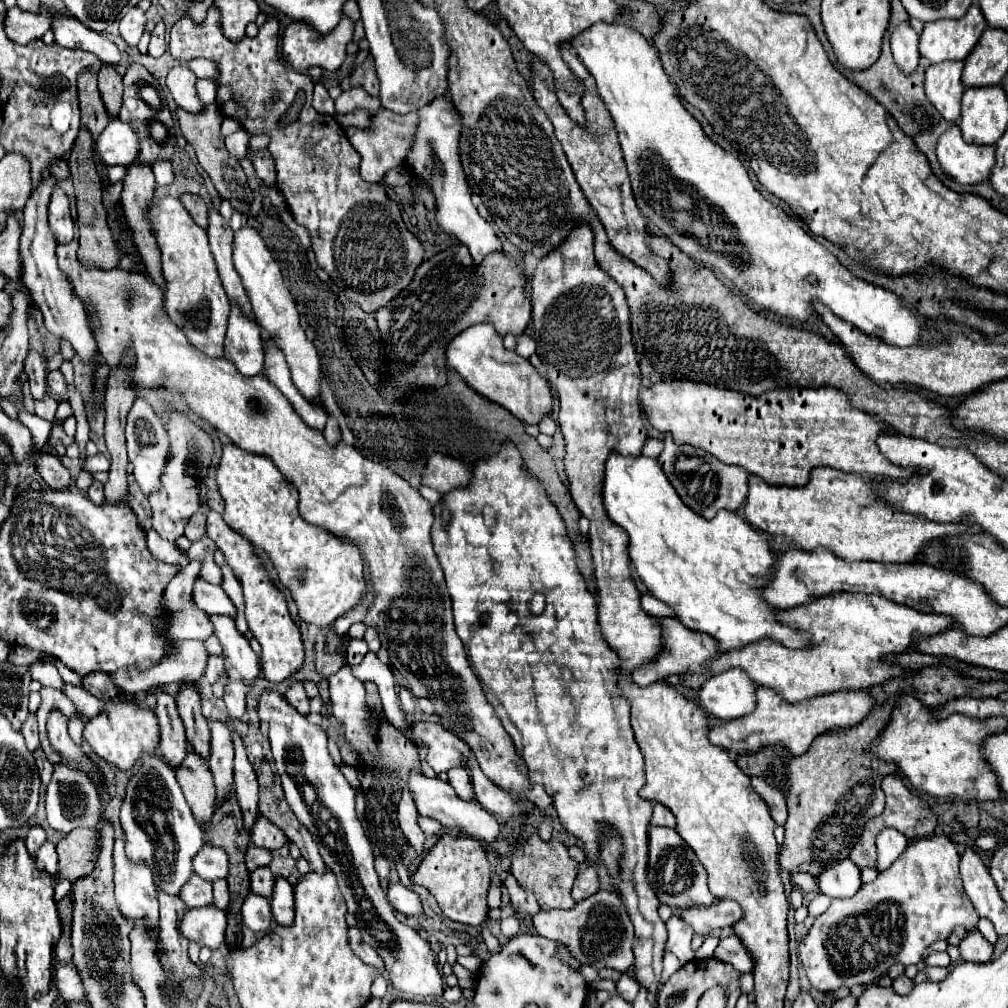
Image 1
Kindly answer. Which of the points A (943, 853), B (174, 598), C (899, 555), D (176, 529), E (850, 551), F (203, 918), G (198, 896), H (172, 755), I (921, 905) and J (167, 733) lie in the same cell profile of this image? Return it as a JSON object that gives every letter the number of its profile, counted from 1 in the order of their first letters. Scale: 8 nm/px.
{"A":1,"B":2,"C":3,"D":4,"E":3,"F":5,"G":6,"H":7,"I":1,"J":7}

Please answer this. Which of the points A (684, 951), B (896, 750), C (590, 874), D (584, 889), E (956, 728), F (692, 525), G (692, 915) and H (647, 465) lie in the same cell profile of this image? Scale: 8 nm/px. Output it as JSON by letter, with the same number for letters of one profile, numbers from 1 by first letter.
{"A":1,"B":2,"C":3,"D":3,"E":2,"F":4,"G":5,"H":4}

